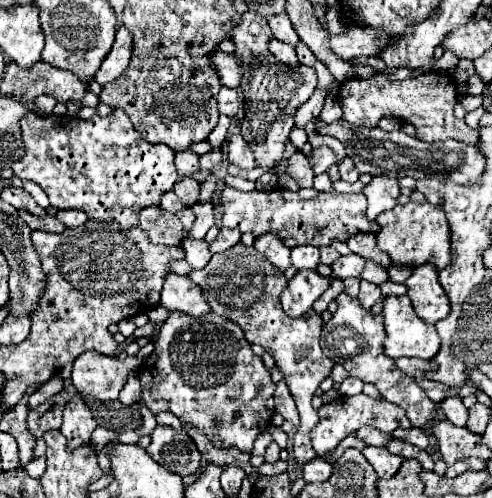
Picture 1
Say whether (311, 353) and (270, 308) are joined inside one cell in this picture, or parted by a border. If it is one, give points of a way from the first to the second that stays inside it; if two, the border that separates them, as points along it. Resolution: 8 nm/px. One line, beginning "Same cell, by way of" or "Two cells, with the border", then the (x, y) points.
Same cell, by way of (289, 334)

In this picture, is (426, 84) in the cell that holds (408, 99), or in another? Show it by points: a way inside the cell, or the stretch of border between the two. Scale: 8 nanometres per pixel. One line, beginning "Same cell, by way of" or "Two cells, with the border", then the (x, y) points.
Same cell, by way of (418, 91)

